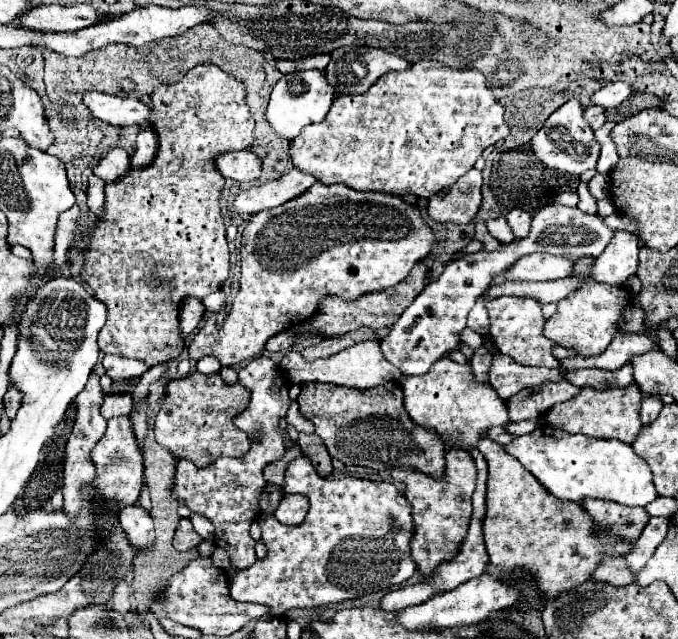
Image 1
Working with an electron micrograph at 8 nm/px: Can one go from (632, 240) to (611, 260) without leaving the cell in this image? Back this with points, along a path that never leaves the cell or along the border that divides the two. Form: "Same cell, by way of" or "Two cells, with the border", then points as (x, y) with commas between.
Same cell, by way of (623, 253)

